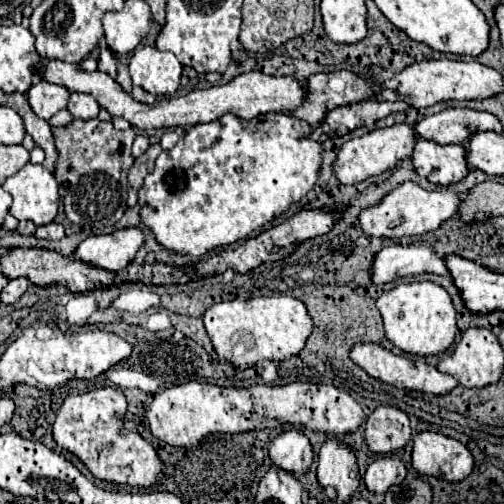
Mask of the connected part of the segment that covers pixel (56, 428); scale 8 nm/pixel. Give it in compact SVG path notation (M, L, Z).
M102 387L82 395L66 397L52 425L54 441L58 447L74 453L100 481L130 487L150 487L154 485L154 473L164 471L164 463L160 463L156 449L144 441L142 435L122 433L124 413L126 397L114 387Z

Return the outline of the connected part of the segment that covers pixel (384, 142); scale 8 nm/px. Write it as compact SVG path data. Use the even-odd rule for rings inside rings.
M406 123L370 131L364 137L346 141L340 147L338 157L336 157L336 165L334 165L334 173L336 173L340 183L356 185L356 183L360 183L360 181L364 181L368 177L374 177L374 175L380 175L380 173L384 173L388 169L394 169L402 159L412 157L416 141L418 141L418 137L414 133L414 127L410 127Z

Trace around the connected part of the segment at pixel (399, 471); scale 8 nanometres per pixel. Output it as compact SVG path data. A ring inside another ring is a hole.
M396 455L380 457L368 465L364 483L372 493L386 493L392 485L402 483L406 477L406 467Z

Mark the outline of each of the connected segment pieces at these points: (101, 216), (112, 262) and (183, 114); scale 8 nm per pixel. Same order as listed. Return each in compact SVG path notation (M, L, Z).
M74 119L66 127L52 127L56 137L56 149L60 153L56 161L56 181L64 203L66 217L86 229L112 229L126 211L126 189L128 169L134 163L130 153L134 131L118 131L110 121L96 119Z
M128 227L110 235L84 239L76 247L74 257L84 263L92 263L92 267L104 267L106 271L122 271L134 259L142 243L144 237L140 229Z
M48 61L44 69L40 69L36 63L36 67L32 67L32 73L38 75L42 81L62 85L68 91L96 95L100 107L104 107L112 117L124 117L126 121L130 121L130 125L140 127L140 129L178 127L178 125L190 127L190 125L198 125L198 123L216 121L218 117L222 117L228 111L242 119L254 119L260 113L278 113L278 111L290 113L296 107L300 107L300 103L304 103L304 81L302 79L272 77L272 75L264 75L260 71L238 75L224 85L214 85L214 87L202 89L202 91L190 91L184 97L164 97L152 105L136 101L130 93L122 91L122 87L110 75L106 75L102 71L84 71L78 63L74 65L74 63L64 63L64 61Z

